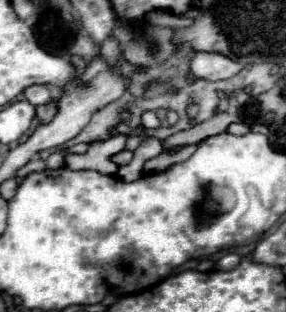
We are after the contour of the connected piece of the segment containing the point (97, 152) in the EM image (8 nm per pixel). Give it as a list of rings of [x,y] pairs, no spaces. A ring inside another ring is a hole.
[[[114,135],[104,141],[92,141],[88,143],[86,153],[66,155],[66,165],[70,169],[94,169],[104,175],[116,175],[118,165],[112,161],[112,157],[120,153],[124,145],[126,145],[126,135]]]

